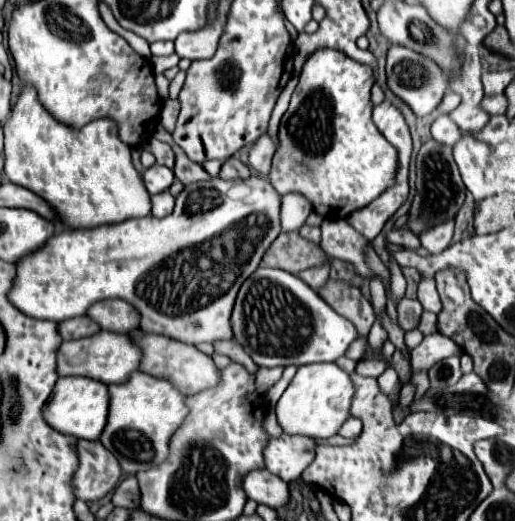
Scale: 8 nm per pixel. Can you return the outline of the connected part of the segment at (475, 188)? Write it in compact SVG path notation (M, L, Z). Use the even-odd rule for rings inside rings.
M464 136L454 146L454 162L460 168L462 182L472 192L476 202L488 196L488 186L484 184L484 168L486 168L490 154L492 154L492 146L478 142L472 136Z

